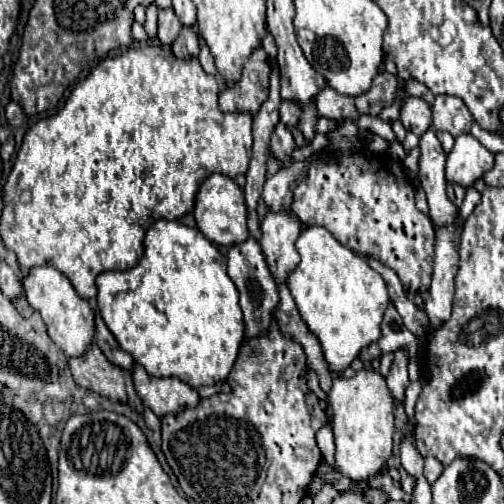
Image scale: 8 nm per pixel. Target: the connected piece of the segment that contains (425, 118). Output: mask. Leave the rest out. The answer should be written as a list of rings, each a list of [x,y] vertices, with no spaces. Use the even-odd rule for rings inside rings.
[[[407,96],[401,108],[401,124],[407,132],[421,136],[431,126],[431,106],[421,98]]]

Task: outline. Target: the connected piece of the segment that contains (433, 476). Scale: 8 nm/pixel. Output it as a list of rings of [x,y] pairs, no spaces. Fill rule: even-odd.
[[[425,458],[425,478],[429,484],[433,484],[439,476],[441,476],[441,470],[443,470],[443,464],[435,458]]]

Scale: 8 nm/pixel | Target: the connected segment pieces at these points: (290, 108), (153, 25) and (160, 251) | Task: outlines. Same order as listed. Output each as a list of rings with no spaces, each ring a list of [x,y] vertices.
[[[281,102],[281,108],[279,108],[279,114],[281,114],[281,122],[285,126],[289,126],[289,130],[293,130],[299,122],[299,112],[301,112],[301,106],[297,102]]]
[[[151,4],[151,6],[147,8],[145,30],[147,30],[147,34],[149,34],[149,40],[155,40],[155,38],[157,38],[157,8],[155,8],[155,4]]]
[[[157,220],[145,234],[143,256],[135,268],[123,272],[103,272],[97,284],[97,312],[137,364],[153,376],[175,376],[181,382],[197,388],[225,380],[237,360],[243,342],[243,314],[239,294],[233,280],[227,276],[223,254],[197,230],[181,222]]]

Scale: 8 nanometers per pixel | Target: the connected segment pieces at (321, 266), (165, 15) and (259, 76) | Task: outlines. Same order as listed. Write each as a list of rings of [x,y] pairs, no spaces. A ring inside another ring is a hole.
[[[307,226],[301,230],[297,238],[297,252],[301,256],[299,266],[289,274],[287,286],[295,298],[295,304],[299,308],[299,314],[303,322],[307,324],[309,332],[315,334],[323,348],[323,358],[331,372],[339,372],[349,368],[349,364],[355,360],[355,356],[369,344],[377,342],[381,338],[381,318],[389,306],[389,294],[385,280],[369,268],[365,258],[343,246],[333,238],[331,232],[327,232],[321,226]]]
[[[173,8],[159,10],[159,42],[163,46],[171,46],[181,32],[181,22],[177,20]]]
[[[255,50],[245,62],[241,80],[219,96],[219,108],[223,112],[247,112],[255,116],[261,102],[269,96],[269,72],[271,64],[265,50]]]

